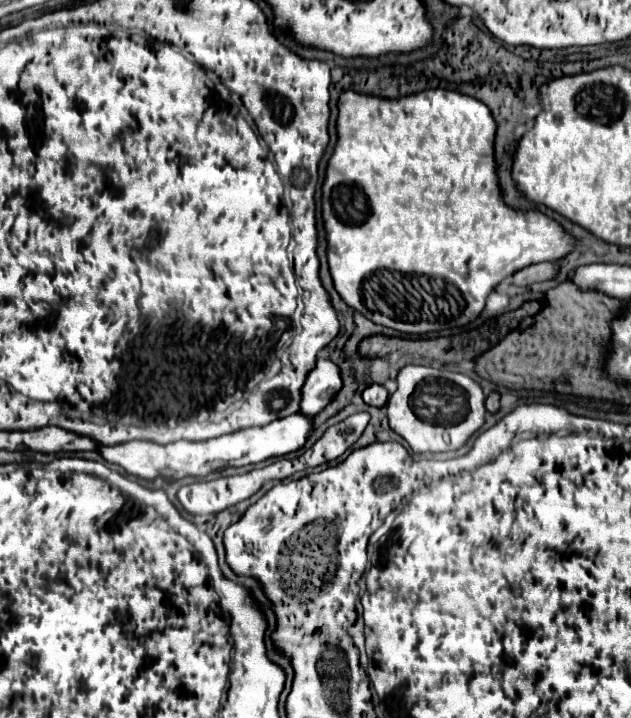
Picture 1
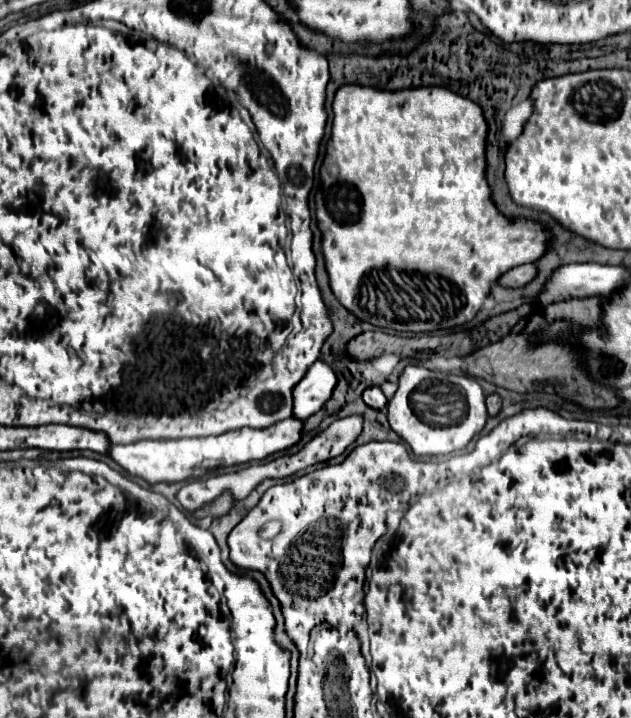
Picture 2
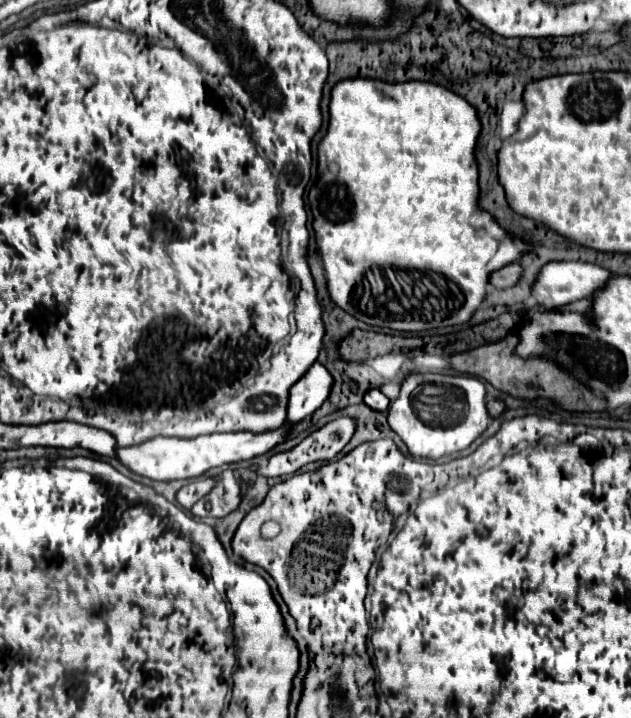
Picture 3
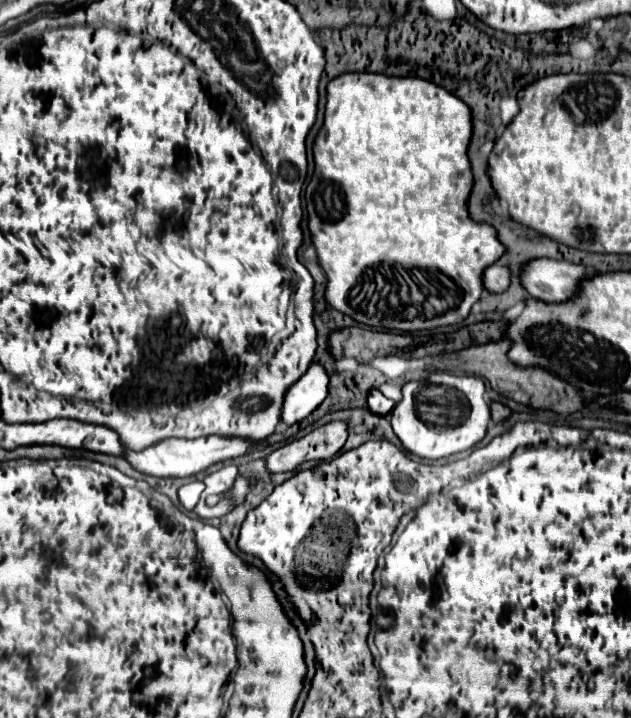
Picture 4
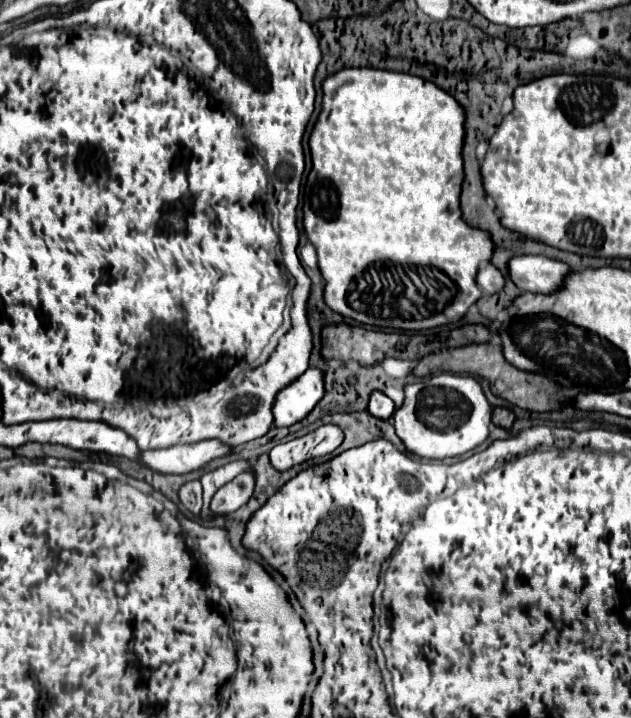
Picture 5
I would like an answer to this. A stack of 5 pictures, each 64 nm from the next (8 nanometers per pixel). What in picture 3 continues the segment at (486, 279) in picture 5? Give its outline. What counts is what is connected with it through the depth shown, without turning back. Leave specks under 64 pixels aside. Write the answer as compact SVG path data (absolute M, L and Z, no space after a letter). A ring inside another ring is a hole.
M510 264L510 266L504 266L502 270L494 272L490 278L490 284L496 288L510 288L510 286L516 286L516 282L520 278L522 278L522 266Z

